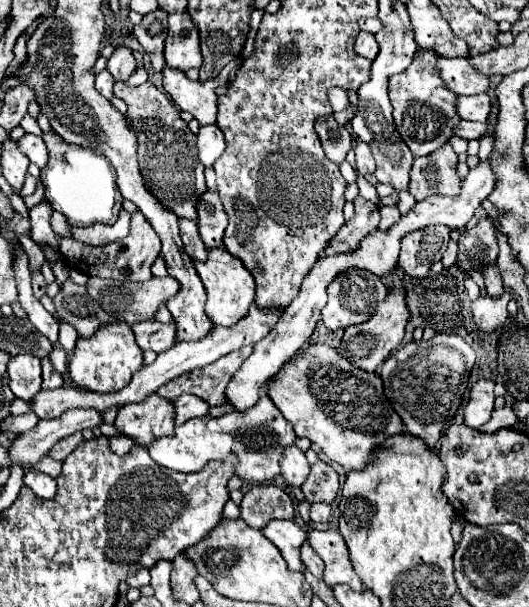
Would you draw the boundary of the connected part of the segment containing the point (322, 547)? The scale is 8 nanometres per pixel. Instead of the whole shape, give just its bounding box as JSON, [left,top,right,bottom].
[307,531,365,591]

